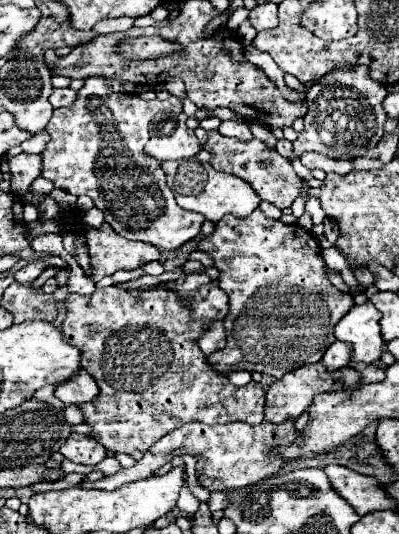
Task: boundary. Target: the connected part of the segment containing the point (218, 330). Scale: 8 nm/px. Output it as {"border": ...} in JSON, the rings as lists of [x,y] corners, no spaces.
{"border":[[[212,322],[210,328],[204,332],[204,336],[198,340],[198,346],[206,356],[218,348],[224,348],[224,344],[226,344],[226,336],[222,322]]]}

